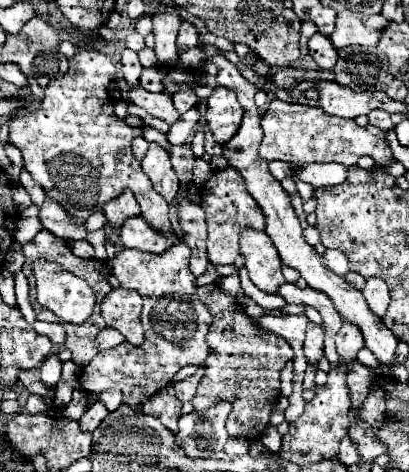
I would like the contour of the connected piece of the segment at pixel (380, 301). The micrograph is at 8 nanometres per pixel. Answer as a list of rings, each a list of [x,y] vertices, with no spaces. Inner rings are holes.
[[[369,278],[367,284],[365,284],[365,290],[363,290],[363,296],[365,296],[365,300],[367,300],[369,310],[371,310],[377,318],[383,318],[385,312],[387,312],[389,300],[391,300],[391,294],[389,294],[387,284],[385,284],[381,278]]]

